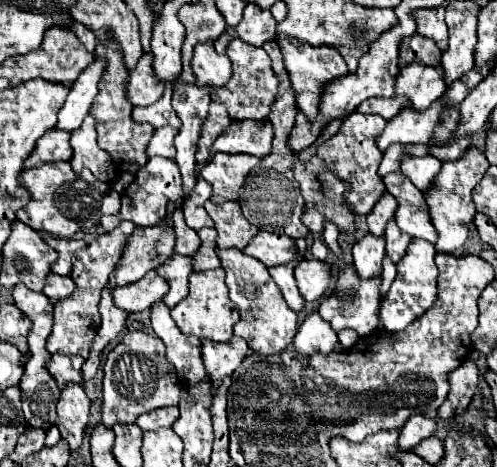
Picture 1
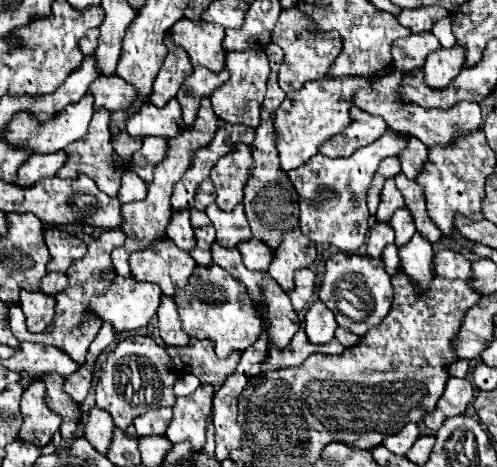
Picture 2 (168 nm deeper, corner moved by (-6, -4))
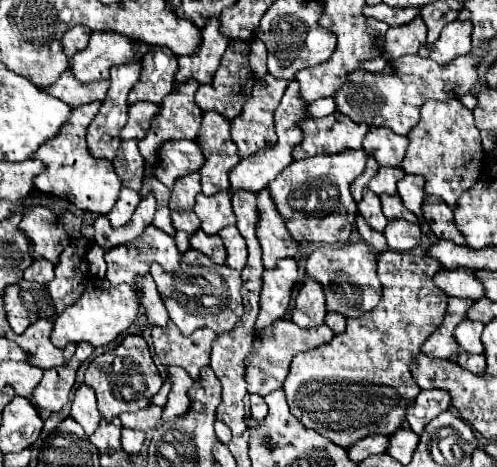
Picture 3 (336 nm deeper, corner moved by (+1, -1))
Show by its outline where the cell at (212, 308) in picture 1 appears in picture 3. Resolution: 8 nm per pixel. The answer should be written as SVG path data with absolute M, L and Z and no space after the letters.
M189 249L183 259L181 267L175 273L165 273L161 265L151 265L151 275L157 283L157 289L163 297L163 303L169 311L171 321L179 327L181 333L189 335L195 329L209 327L217 335L231 333L239 317L243 315L243 301L241 301L241 277L239 271L233 271L225 265L211 263L205 255Z

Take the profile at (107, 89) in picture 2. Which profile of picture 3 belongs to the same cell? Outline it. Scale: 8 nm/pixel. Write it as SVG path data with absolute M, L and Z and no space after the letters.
M67 69L51 87L47 87L45 91L53 97L59 97L63 103L71 105L71 107L79 107L91 101L103 101L105 93L109 89L109 81L97 81L97 83L79 83L77 79L73 79L71 71Z

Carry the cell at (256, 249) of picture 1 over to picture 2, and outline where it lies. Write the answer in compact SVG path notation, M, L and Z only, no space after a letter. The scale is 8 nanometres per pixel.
M256 238L240 242L236 248L240 250L244 266L248 270L266 270L268 264L272 262L272 256L274 256L270 252L270 248L264 248L264 244L260 244L260 240L256 240Z

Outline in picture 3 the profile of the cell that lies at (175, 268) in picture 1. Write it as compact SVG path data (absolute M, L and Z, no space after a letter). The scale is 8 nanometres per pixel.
M149 225L143 235L139 239L135 239L129 245L119 245L115 249L111 249L109 253L105 253L107 259L107 279L117 285L117 283L133 283L137 281L137 277L145 277L151 269L151 263L159 263L165 271L173 273L173 269L177 269L181 253L177 251L177 245L173 241L173 237L169 237L167 233L161 233L161 229Z

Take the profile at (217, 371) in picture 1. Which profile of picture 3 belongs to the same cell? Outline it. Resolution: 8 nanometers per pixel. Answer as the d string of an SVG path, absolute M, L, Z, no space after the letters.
M169 323L167 327L153 327L153 347L163 367L183 367L193 381L201 379L201 369L209 365L209 349L213 345L213 337L217 337L211 329L197 329L189 337L181 335L177 325Z

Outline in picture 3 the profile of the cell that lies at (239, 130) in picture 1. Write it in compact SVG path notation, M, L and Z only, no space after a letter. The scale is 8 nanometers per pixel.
M169 141L161 147L159 159L161 165L155 171L155 177L173 189L177 177L185 177L185 173L201 169L205 155L201 153L201 145L197 145L197 141Z

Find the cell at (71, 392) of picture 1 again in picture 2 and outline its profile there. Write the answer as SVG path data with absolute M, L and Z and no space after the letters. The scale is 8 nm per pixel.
M20 372L20 384L24 388L28 388L36 380L44 382L44 386L46 386L46 406L62 418L62 426L60 426L62 438L66 438L66 440L74 438L74 432L76 432L78 422L80 422L80 408L74 404L74 400L68 394L64 394L62 376L60 374Z

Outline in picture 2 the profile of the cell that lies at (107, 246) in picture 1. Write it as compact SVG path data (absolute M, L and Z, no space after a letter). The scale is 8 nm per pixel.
M116 228L116 230L104 230L100 234L100 238L92 240L88 244L88 252L84 258L80 260L74 260L72 266L68 268L66 276L68 276L68 288L64 288L62 292L56 294L56 308L54 308L54 318L52 318L52 324L40 332L40 334L30 334L26 330L26 324L24 324L24 312L18 304L12 304L8 306L8 318L10 318L10 330L12 334L20 340L20 342L38 342L38 344L48 344L48 346L54 346L62 352L66 352L74 362L78 364L84 364L84 356L86 356L86 350L90 346L90 342L96 338L96 332L100 330L102 324L96 324L96 320L92 324L80 324L80 316L84 316L84 308L88 306L88 300L92 296L102 296L108 288L108 284L112 284L112 276L114 274L114 268L112 268L112 260L110 260L110 252L114 248L118 248L120 244L124 244L124 234Z

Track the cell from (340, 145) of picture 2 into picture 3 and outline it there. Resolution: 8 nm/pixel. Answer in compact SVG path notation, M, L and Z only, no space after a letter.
M331 113L321 119L301 121L303 141L295 147L293 157L305 159L319 153L335 155L345 149L359 149L365 133L369 133L369 125L361 125L349 121L343 113Z

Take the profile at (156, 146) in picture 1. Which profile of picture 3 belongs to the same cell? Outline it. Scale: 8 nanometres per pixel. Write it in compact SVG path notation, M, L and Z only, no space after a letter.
M129 139L129 141L121 141L121 149L117 149L117 157L113 159L115 165L115 173L119 177L119 181L125 187L131 187L135 191L139 191L143 187L143 157L137 149L137 141Z

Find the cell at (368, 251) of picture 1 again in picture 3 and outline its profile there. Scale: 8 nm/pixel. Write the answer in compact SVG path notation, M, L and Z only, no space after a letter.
M365 189L363 201L359 203L359 215L367 221L367 225L369 225L371 229L383 233L383 229L385 229L385 225L387 225L387 219L385 219L385 215L383 215L383 211L381 211L381 201L379 201L379 197L377 197L373 191L369 191L369 189Z

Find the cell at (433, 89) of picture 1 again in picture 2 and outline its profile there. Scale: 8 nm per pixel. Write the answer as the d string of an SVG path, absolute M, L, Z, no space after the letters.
M458 42L452 48L440 48L432 52L424 64L426 84L432 88L446 88L458 76L464 62L466 52Z

